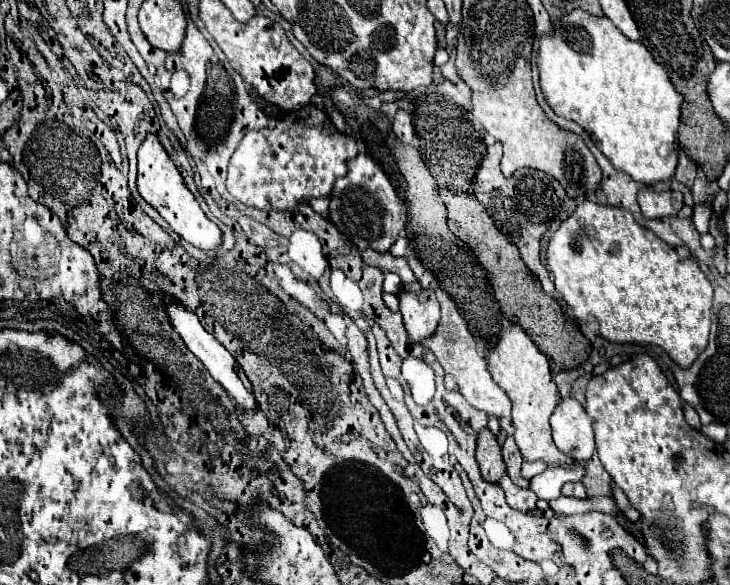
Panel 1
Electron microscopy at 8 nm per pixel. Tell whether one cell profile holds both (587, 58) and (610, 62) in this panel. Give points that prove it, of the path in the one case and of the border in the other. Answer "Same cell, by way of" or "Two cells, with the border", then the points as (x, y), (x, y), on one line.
Same cell, by way of (598, 63)

